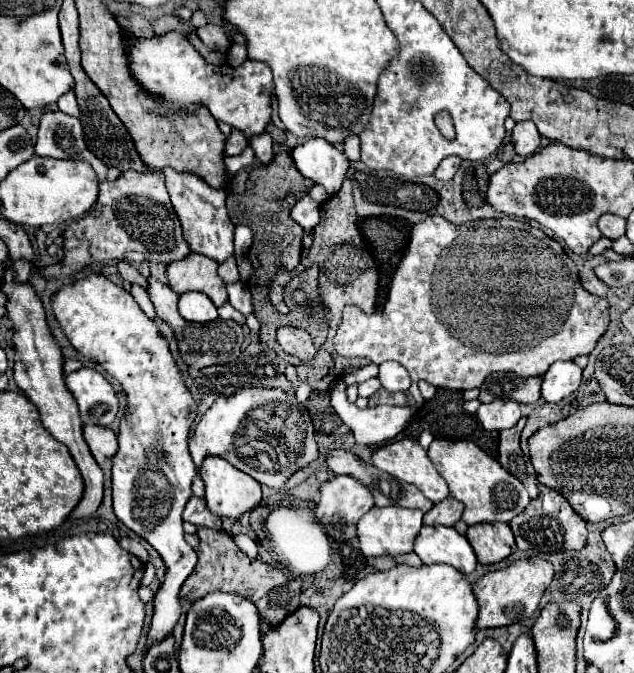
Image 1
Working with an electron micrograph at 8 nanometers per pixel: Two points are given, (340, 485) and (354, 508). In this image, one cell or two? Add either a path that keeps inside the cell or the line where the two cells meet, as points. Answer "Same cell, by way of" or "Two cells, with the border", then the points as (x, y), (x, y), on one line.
Same cell, by way of (346, 499)

